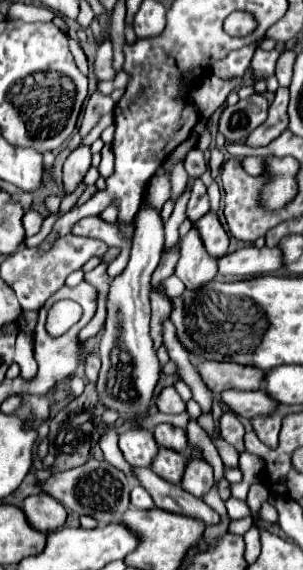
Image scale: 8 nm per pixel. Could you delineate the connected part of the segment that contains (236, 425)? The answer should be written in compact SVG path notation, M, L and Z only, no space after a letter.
M223 411L221 419L219 419L219 431L223 435L223 439L227 443L231 443L239 453L243 453L243 435L245 435L245 429L243 425L239 423L237 415L231 413L231 411Z

